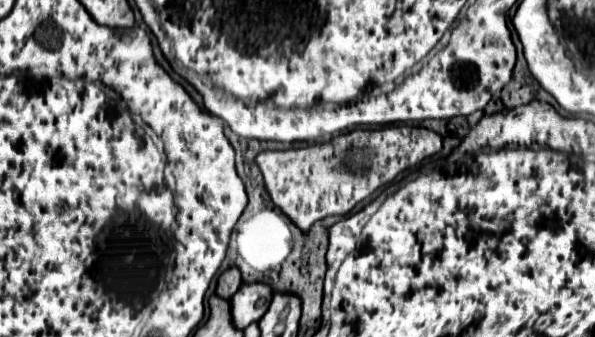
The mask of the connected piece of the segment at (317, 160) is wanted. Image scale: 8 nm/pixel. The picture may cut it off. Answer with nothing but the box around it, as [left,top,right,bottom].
[256,126,442,232]

